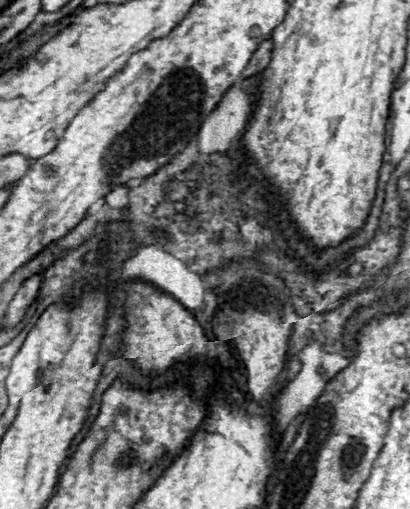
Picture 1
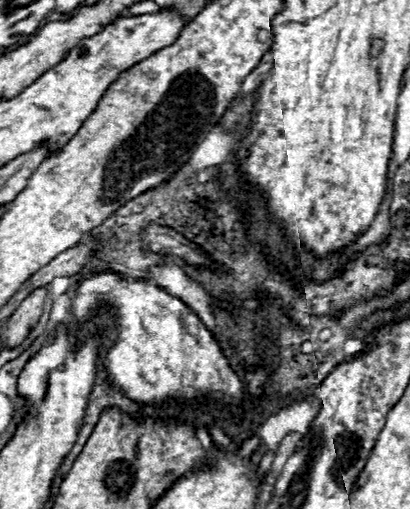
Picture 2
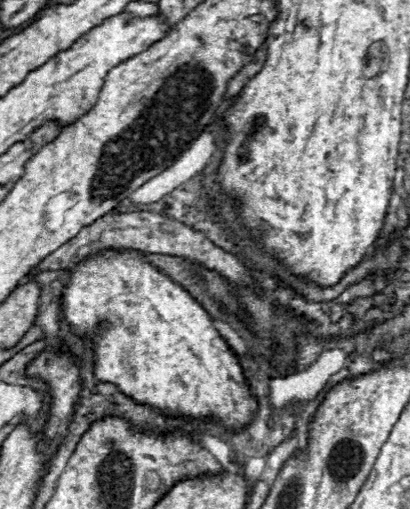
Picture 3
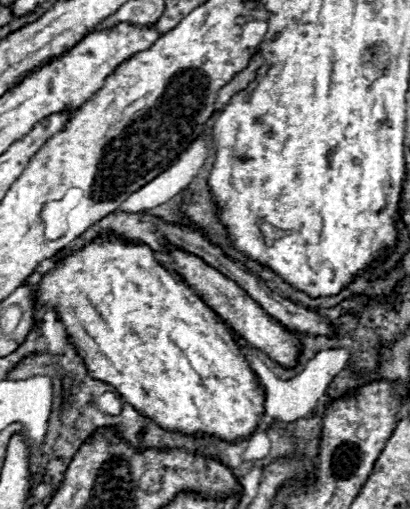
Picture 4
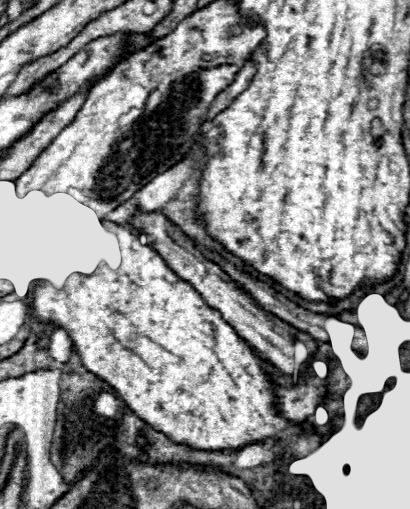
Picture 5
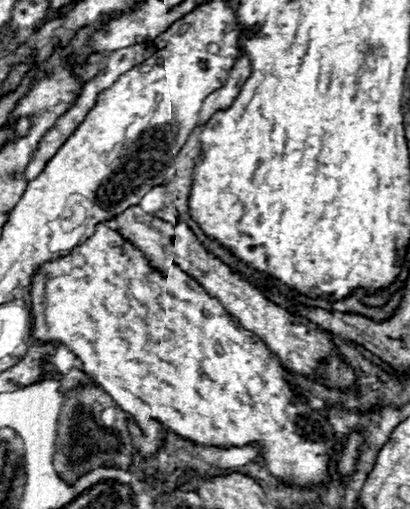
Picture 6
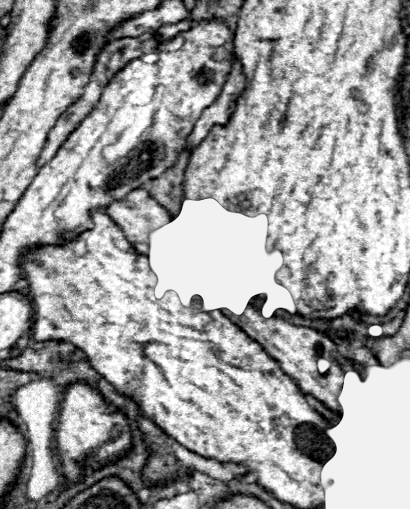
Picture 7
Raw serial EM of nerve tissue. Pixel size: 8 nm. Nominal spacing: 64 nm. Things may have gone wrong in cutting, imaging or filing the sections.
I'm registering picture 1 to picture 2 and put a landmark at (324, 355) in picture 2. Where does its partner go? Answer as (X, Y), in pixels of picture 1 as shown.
(331, 361)

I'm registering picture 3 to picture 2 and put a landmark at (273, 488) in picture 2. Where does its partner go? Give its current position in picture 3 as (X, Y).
(272, 479)

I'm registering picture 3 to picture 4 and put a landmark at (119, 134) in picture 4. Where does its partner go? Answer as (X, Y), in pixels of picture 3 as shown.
(119, 134)

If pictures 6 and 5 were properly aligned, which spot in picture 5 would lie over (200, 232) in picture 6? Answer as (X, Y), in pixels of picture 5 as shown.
(199, 242)

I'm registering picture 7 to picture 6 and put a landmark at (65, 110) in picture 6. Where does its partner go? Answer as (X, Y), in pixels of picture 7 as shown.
(66, 100)

